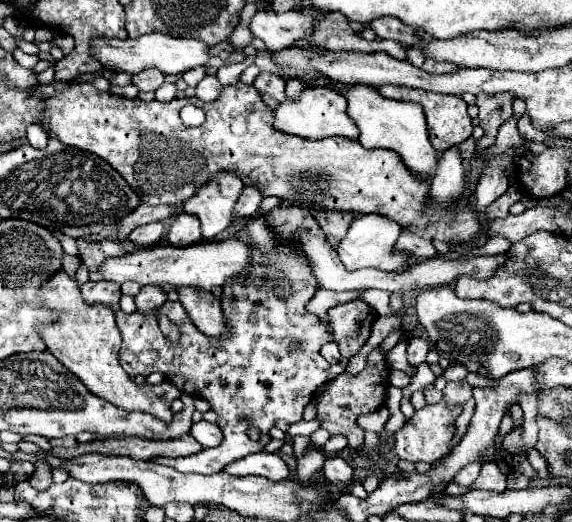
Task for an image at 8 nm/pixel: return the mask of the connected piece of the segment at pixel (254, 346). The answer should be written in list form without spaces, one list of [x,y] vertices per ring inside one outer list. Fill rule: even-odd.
[[[292,253],[256,257],[256,269],[252,269],[252,273],[236,277],[222,289],[224,317],[230,325],[232,337],[204,337],[192,325],[188,313],[184,313],[184,307],[178,301],[166,301],[160,313],[174,321],[182,331],[182,343],[172,345],[158,329],[156,315],[144,315],[138,311],[126,315],[120,311],[120,285],[114,281],[88,281],[80,287],[86,303],[102,303],[112,307],[118,329],[122,333],[120,363],[130,377],[158,371],[166,375],[168,381],[174,383],[180,391],[206,399],[218,413],[217,424],[224,433],[220,447],[202,449],[198,457],[156,457],[152,461],[173,466],[182,473],[212,475],[240,457],[262,451],[262,447],[270,441],[268,431],[278,419],[286,423],[302,421],[304,407],[310,403],[316,389],[346,371],[350,355],[356,355],[366,343],[372,331],[372,323],[378,315],[364,301],[350,301],[328,311],[330,331],[316,315],[306,311],[306,303],[316,293],[316,289],[316,281],[308,277],[304,261],[296,261]],[[294,341],[300,343],[298,349],[292,347]],[[328,341],[338,343],[342,351],[342,363],[330,365],[320,355],[320,347]],[[250,425],[260,429],[262,435],[258,441],[248,437]]]

